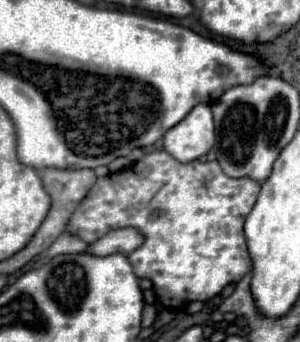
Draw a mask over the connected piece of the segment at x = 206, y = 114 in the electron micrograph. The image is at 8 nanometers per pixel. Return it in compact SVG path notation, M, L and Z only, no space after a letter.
M199 103L163 137L163 149L181 163L195 161L215 145L215 123L209 105Z

